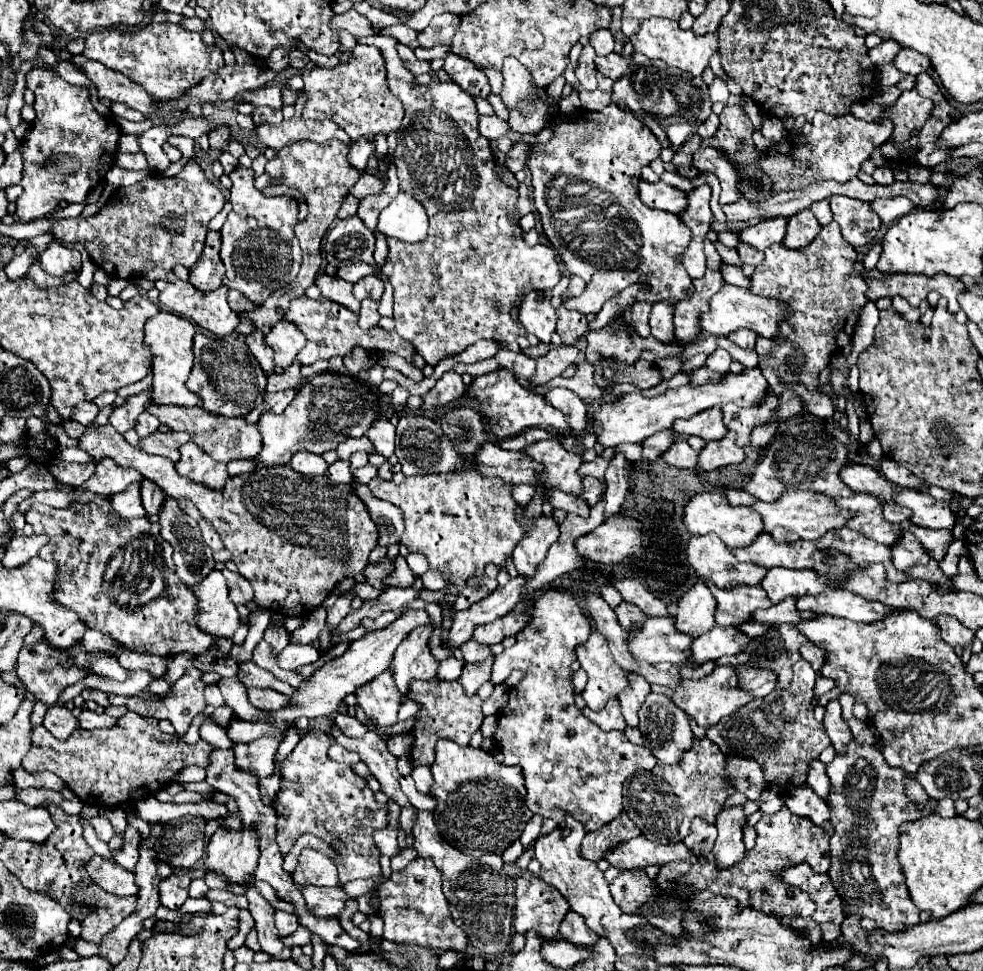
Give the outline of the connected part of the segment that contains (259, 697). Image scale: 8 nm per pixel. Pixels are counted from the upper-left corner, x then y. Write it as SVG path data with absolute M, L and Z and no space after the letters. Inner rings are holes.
M248 688L248 700L254 708L260 708L260 710L280 710L282 706L288 706L286 696L270 688L268 690Z

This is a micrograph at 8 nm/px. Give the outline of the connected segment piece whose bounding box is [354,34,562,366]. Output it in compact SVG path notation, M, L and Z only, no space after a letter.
M366 36L366 38L354 38L358 44L368 44L368 46L376 46L382 56L384 56L384 62L386 62L386 78L388 78L388 88L394 96L398 96L404 104L404 120L402 120L402 126L398 128L398 148L396 148L396 168L398 168L398 180L400 180L400 188L406 190L410 196L418 198L420 204L426 208L426 214L428 214L428 220L430 220L430 228L428 228L428 236L426 240L418 242L418 244L408 244L408 242L398 242L394 238L386 238L388 242L388 256L386 256L386 262L382 264L382 272L390 278L390 284L394 288L394 322L396 322L396 332L408 340L416 352L426 360L426 364L430 366L436 366L442 358L450 356L450 354L460 354L464 352L470 344L474 344L476 340L498 340L504 348L512 350L512 352L520 352L520 346L516 342L516 336L518 334L526 334L526 330L522 328L522 324L516 324L512 318L510 318L510 306L520 300L524 294L532 292L532 290L538 290L538 288L554 288L558 282L560 282L560 260L556 256L556 250L550 246L550 244L540 244L538 248L530 248L524 244L524 238L520 234L520 228L510 224L508 216L514 212L514 204L518 200L518 192L508 188L504 182L498 180L498 176L494 174L494 158L492 158L492 152L490 152L490 142L478 132L478 110L476 110L476 104L474 100L470 98L470 94L466 94L458 84L454 82L432 82L428 86L422 86L422 84L416 84L416 78L414 74L410 74L410 70L406 70L402 66L402 60L398 58L398 50L396 50L396 44L398 40L392 38L392 36Z

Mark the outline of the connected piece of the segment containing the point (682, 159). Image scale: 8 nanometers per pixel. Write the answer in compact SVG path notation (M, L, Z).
M694 134L694 136L690 136L688 142L678 146L678 150L676 150L674 158L672 158L672 164L676 166L678 174L682 174L686 178L698 176L698 170L692 166L692 154L700 148L700 142L702 142L702 138L698 138L698 134Z

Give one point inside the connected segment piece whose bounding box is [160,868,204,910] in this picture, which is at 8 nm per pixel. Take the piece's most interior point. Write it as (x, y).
(173, 890)

